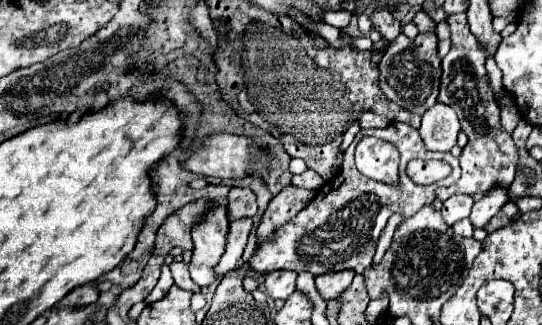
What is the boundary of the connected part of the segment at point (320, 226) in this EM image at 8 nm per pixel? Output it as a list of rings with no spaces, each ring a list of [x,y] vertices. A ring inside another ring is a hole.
[[[390,122],[386,128],[368,128],[360,130],[354,142],[346,148],[342,168],[336,174],[334,180],[326,182],[316,198],[298,212],[292,222],[276,230],[276,236],[272,242],[262,242],[256,248],[256,254],[252,256],[250,266],[256,272],[272,272],[272,270],[308,270],[314,276],[326,274],[332,270],[346,270],[352,268],[358,274],[362,274],[370,264],[374,256],[374,248],[378,242],[380,232],[384,230],[390,214],[402,212],[404,216],[412,216],[424,208],[426,204],[432,204],[436,199],[435,191],[438,186],[452,186],[460,178],[460,164],[458,158],[454,158],[450,152],[430,152],[426,150],[424,142],[420,140],[420,134],[416,128],[404,124],[404,122]],[[362,136],[378,136],[382,140],[394,142],[400,148],[399,182],[398,188],[380,184],[376,180],[370,180],[362,176],[354,164],[354,148]],[[412,158],[440,158],[450,162],[452,174],[446,178],[446,182],[436,182],[429,186],[414,184],[406,174],[406,164]]]

